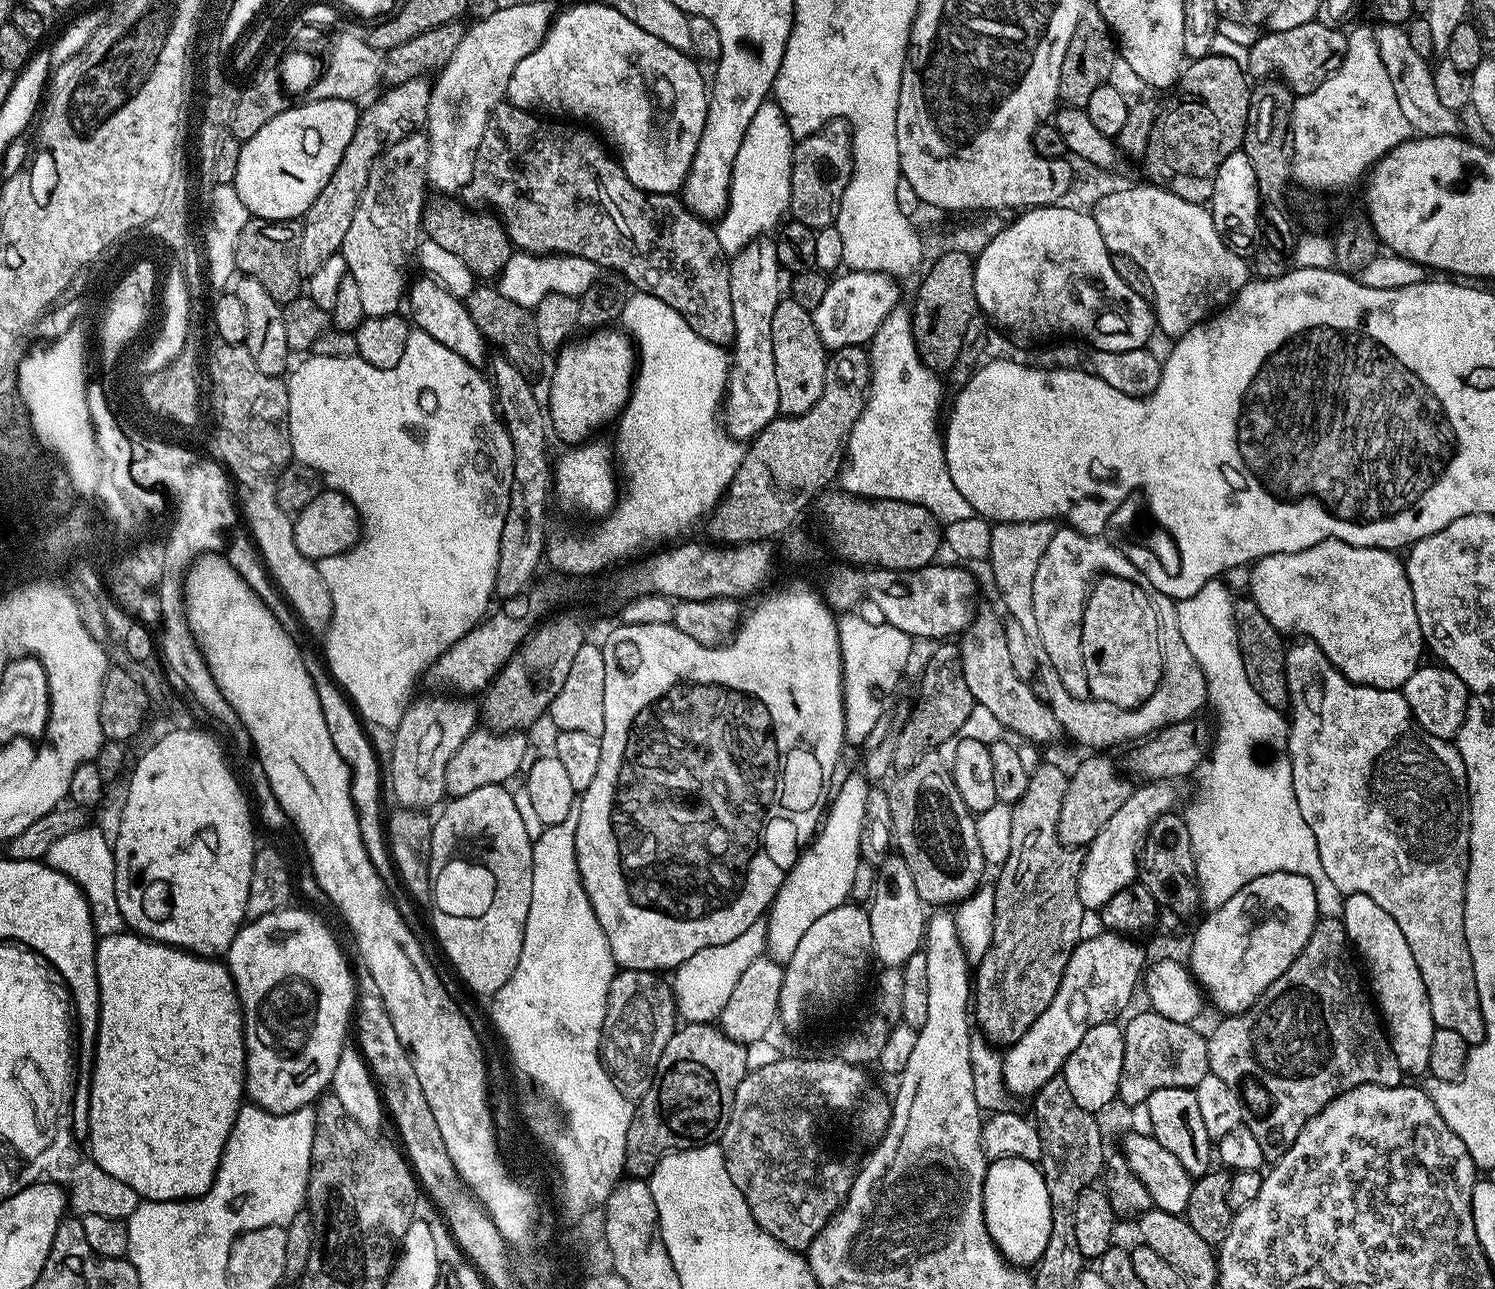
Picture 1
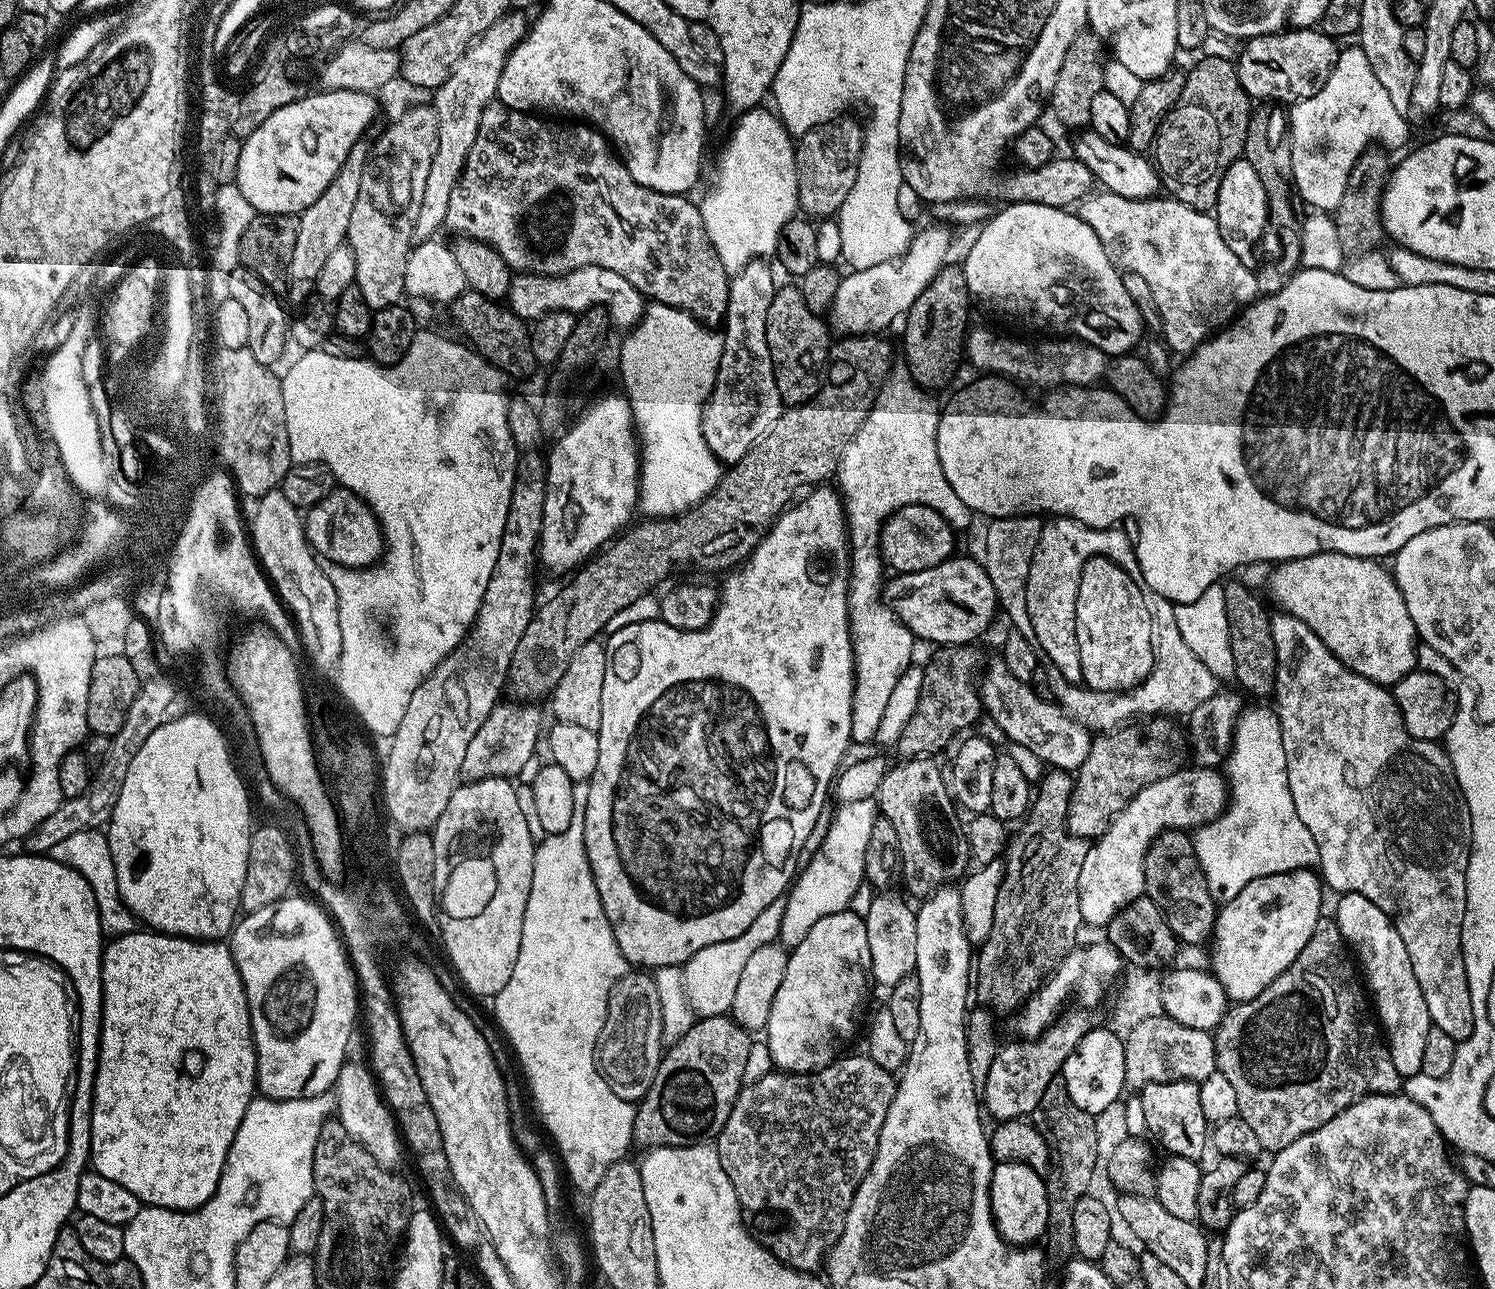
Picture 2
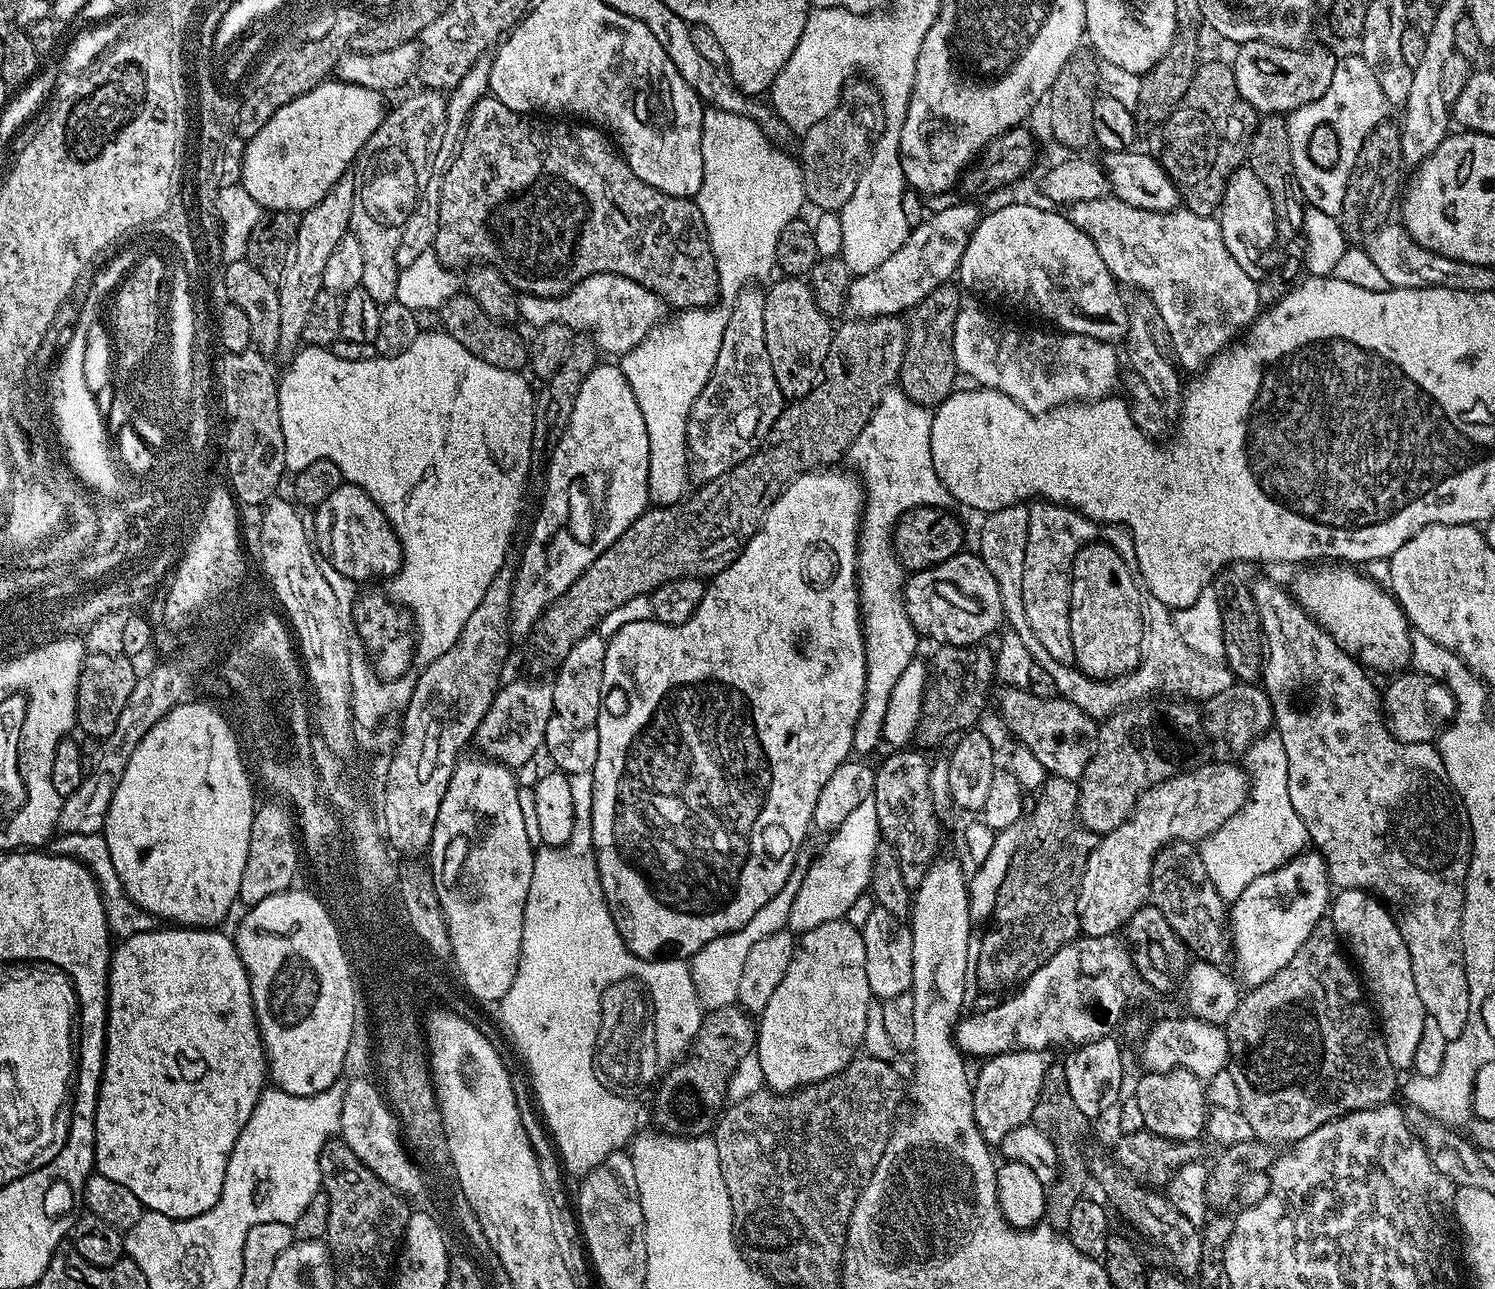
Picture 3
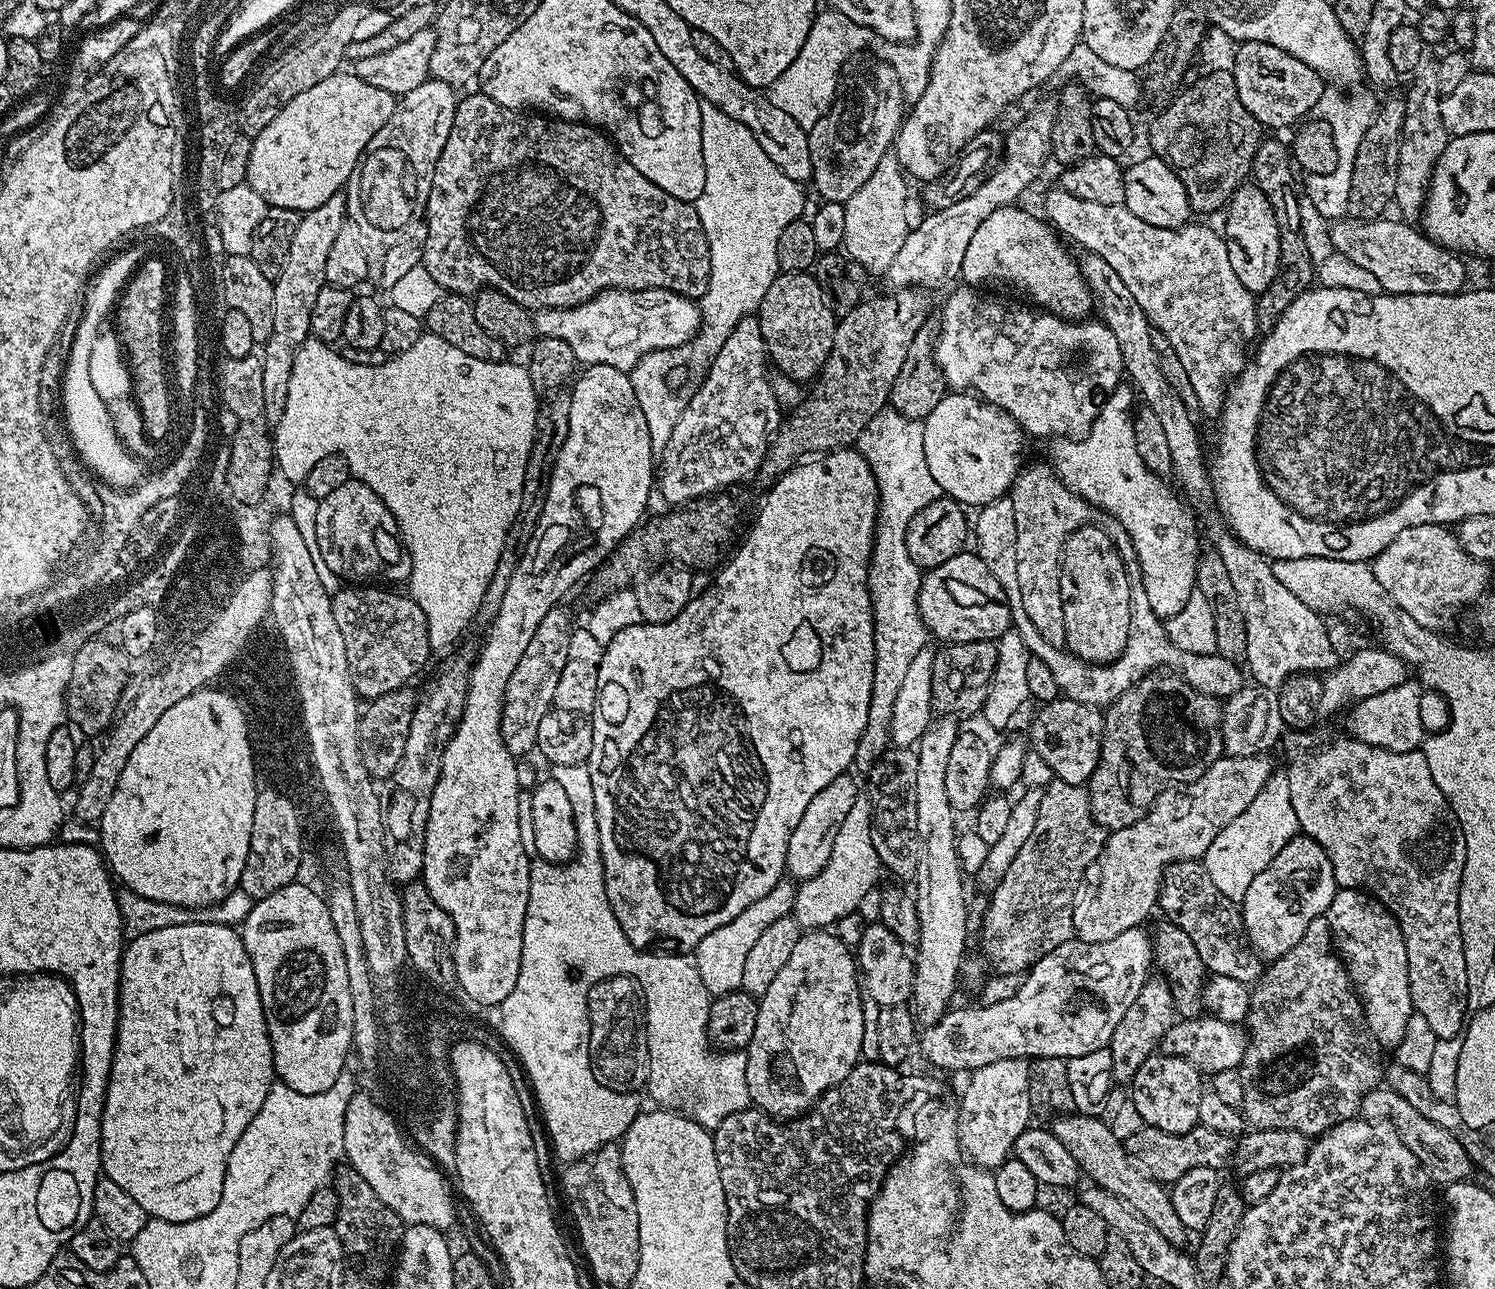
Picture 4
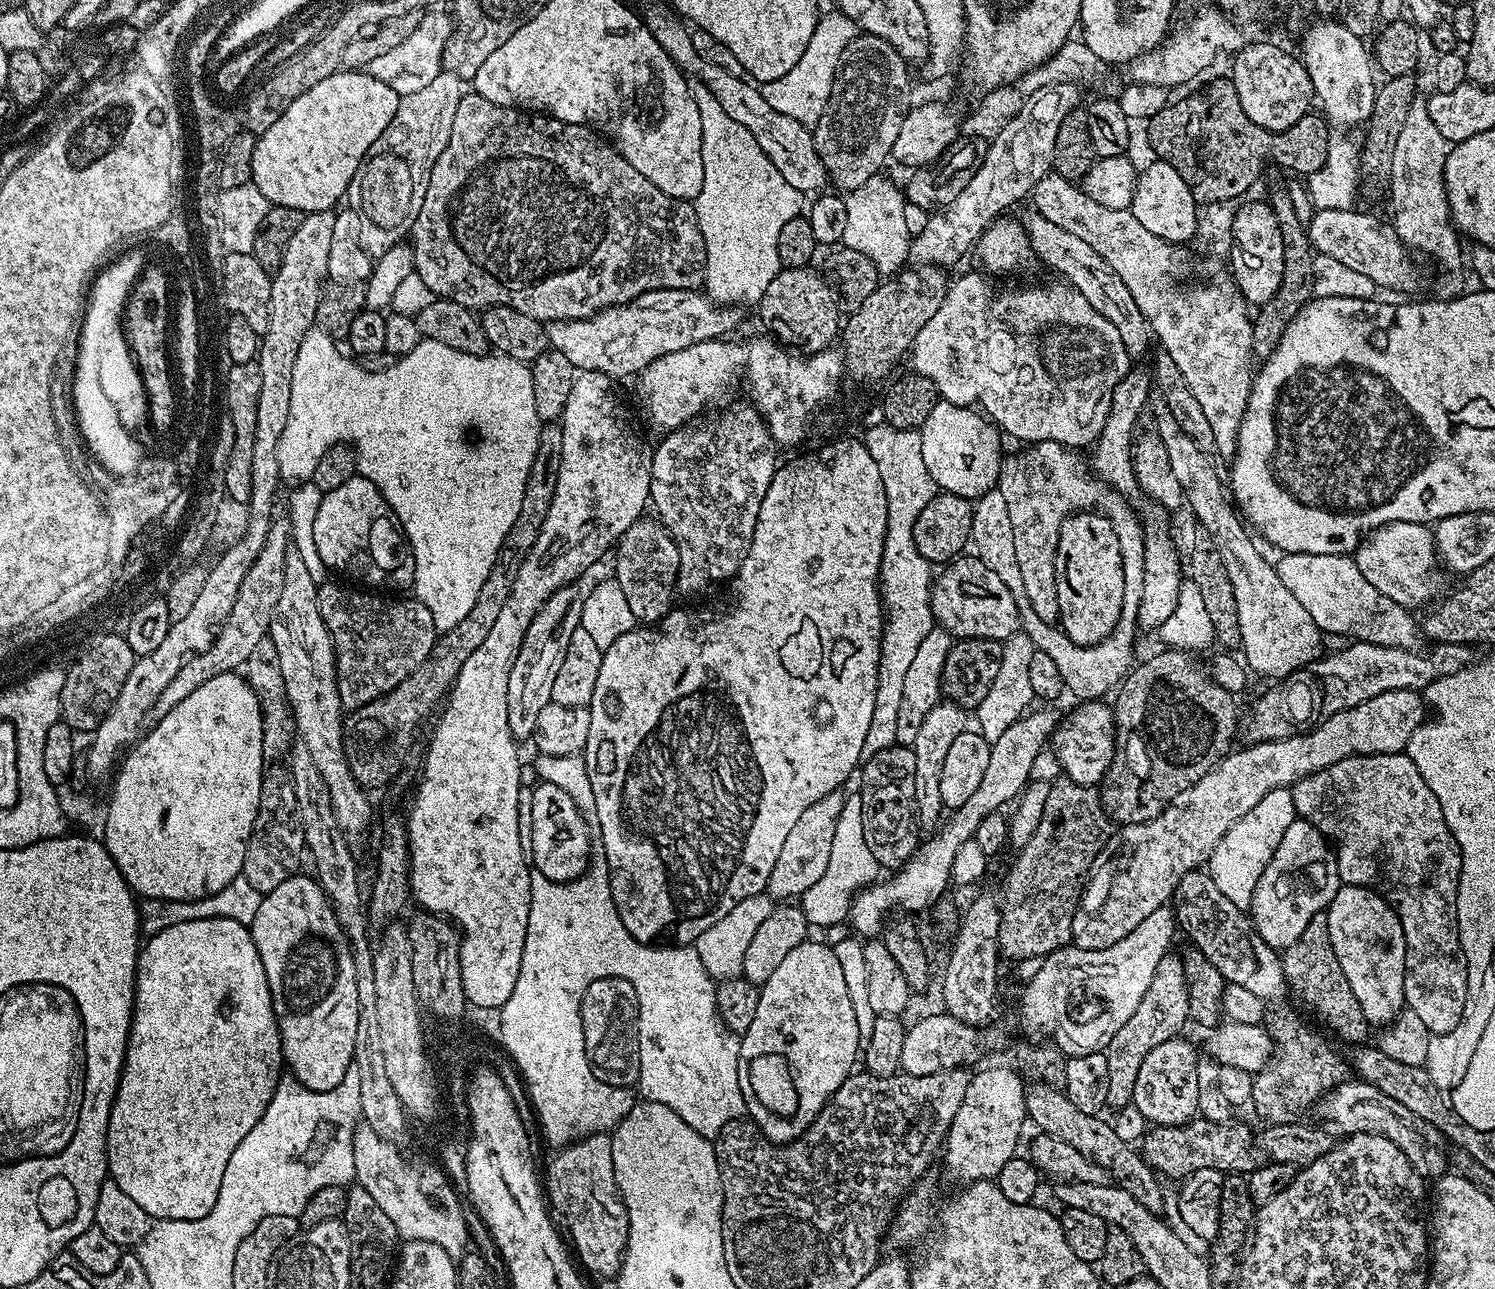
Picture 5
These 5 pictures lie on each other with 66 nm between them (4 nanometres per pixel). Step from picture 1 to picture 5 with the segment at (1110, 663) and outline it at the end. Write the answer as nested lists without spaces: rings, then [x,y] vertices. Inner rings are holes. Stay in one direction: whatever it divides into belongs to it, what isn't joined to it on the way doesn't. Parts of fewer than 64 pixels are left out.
[[[1096,510],[1074,512],[1065,520],[1058,534],[1056,547],[1056,585],[1058,586],[1058,610],[1060,611],[1059,627],[1070,642],[1083,648],[1100,644],[1117,631],[1116,624],[1121,623],[1122,602],[1124,601],[1124,572],[1126,566],[1122,562],[1118,534],[1114,534],[1114,526],[1107,515]]]

